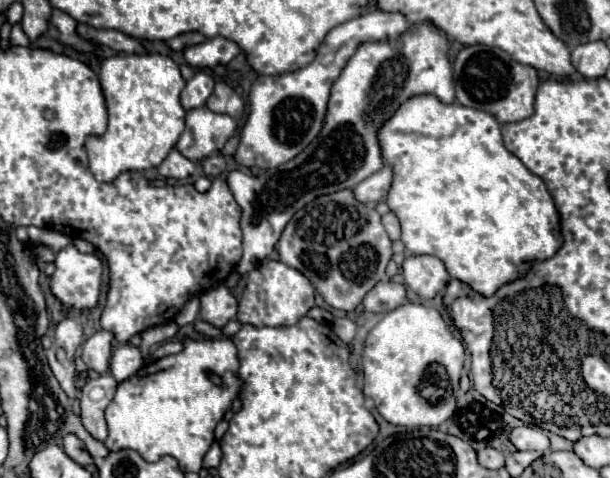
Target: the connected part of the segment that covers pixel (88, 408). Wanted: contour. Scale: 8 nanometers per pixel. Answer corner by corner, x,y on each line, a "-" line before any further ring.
100,375
96,379
88,379
80,389
80,405
82,405
82,424
92,437
104,441
108,435
104,412
106,405
112,401
116,391
116,379
112,375

